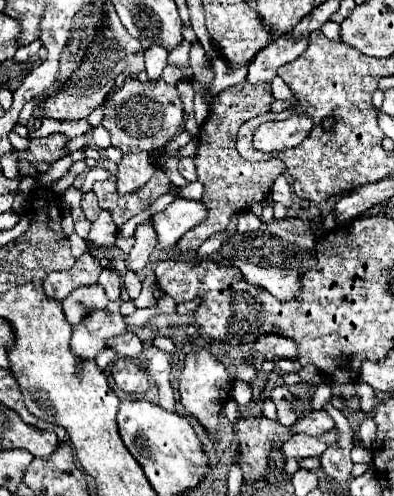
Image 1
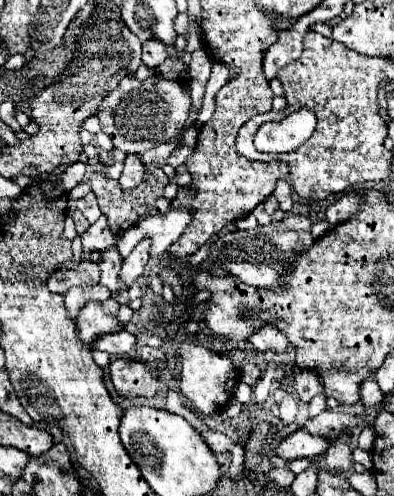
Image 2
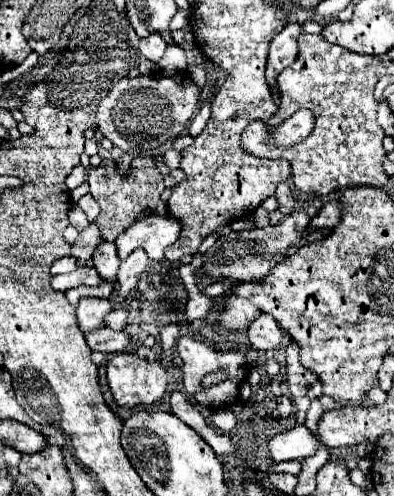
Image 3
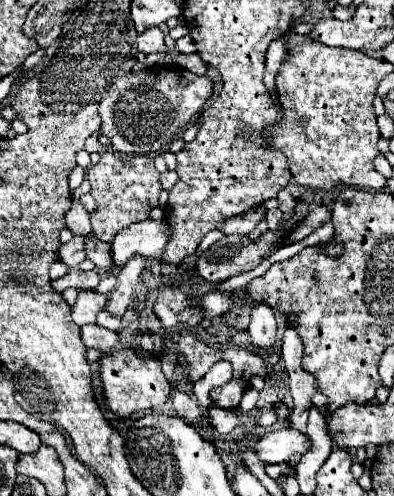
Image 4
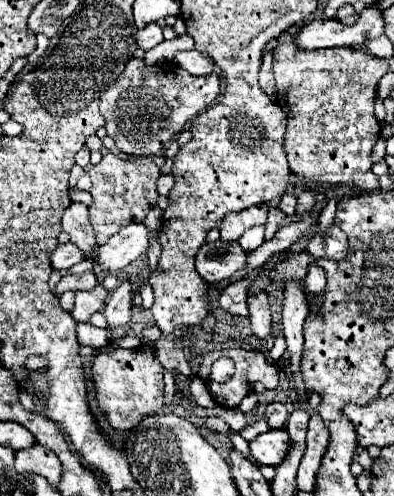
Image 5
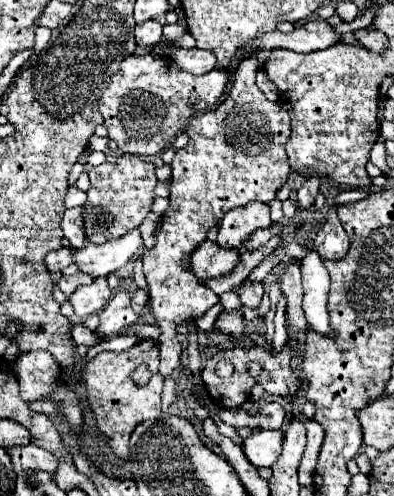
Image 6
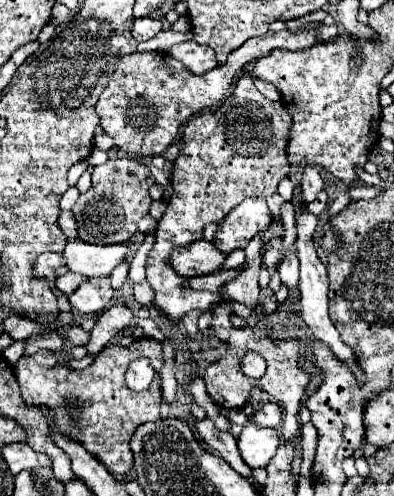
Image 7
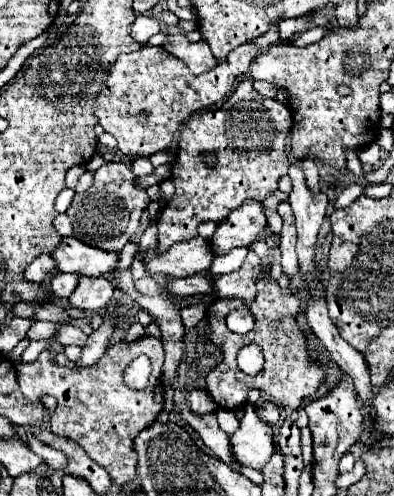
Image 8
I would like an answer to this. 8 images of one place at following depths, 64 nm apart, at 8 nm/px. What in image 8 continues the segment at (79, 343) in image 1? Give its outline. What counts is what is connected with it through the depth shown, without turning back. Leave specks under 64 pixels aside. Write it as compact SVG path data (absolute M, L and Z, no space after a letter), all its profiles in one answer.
M96 276L96 278L80 278L76 290L68 298L68 302L74 308L80 310L100 310L112 302L112 292L114 288L108 284L106 278Z

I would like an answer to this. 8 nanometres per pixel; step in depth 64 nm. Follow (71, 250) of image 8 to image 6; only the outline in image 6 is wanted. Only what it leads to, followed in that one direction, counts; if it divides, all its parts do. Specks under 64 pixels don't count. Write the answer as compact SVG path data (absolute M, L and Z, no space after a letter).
M134 228L120 240L110 240L100 246L88 242L82 248L72 248L72 256L80 272L90 274L92 278L100 278L120 270L140 250L142 250L142 236L140 230Z

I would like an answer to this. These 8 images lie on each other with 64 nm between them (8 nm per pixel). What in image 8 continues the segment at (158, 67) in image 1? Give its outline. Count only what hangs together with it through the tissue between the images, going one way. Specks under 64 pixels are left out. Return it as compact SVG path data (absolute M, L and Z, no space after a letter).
M138 16L136 22L132 24L130 36L136 42L146 42L148 38L152 38L158 32L160 32L160 22L156 18L152 18L152 16Z

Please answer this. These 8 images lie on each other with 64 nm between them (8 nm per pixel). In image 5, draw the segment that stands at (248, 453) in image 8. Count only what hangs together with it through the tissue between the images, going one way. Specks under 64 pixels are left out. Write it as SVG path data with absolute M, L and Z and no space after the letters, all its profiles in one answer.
M268 430L256 436L250 442L250 454L258 464L276 466L284 460L284 452L288 450L288 432L284 430Z

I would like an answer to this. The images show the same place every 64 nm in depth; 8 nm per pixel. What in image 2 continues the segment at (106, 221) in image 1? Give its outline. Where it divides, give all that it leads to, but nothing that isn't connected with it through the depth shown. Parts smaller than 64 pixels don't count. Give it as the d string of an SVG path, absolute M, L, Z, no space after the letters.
M100 216L82 236L82 252L90 254L90 252L100 252L108 246L112 246L116 242L116 236L112 236L108 222L104 220L104 216Z

